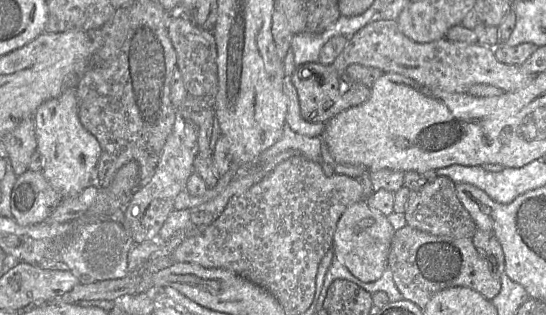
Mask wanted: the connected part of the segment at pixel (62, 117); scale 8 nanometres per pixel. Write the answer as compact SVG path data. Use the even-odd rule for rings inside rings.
M65 89L59 96L42 103L33 115L33 122L37 139L36 150L43 156L42 172L52 188L63 198L73 197L90 185L98 188L96 166L101 155L101 147L97 139L83 127L79 120L75 89Z

